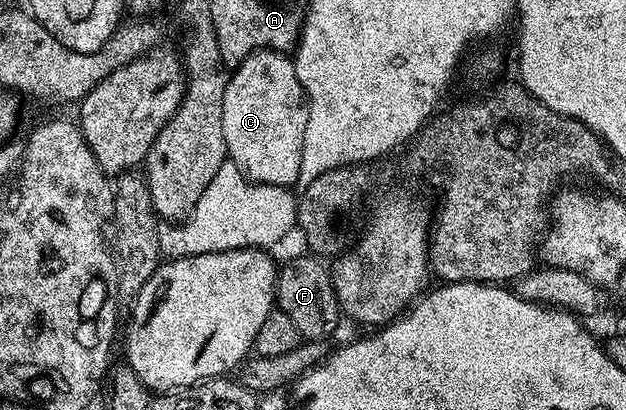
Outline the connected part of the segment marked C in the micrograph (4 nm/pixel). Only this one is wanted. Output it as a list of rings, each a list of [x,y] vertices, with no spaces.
[[[260,49],[258,53],[251,53],[242,63],[234,66],[233,72],[227,78],[225,87],[225,99],[221,111],[221,131],[225,135],[225,147],[229,161],[236,165],[250,182],[257,185],[281,185],[294,186],[299,180],[301,171],[301,151],[305,143],[305,123],[307,122],[307,99],[303,91],[303,85],[297,79],[295,62],[286,52],[273,49]]]

